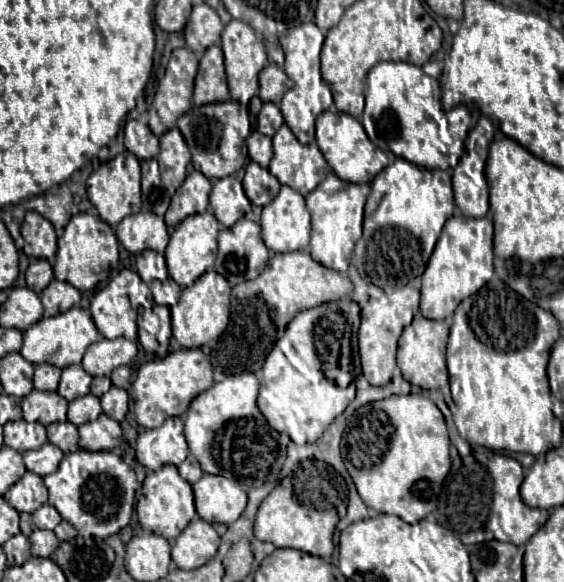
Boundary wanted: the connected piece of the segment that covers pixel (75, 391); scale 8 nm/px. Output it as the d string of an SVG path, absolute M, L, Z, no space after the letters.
M77 364L63 368L61 372L61 382L57 392L65 398L65 400L75 400L79 396L89 394L89 386L91 386L91 376Z

